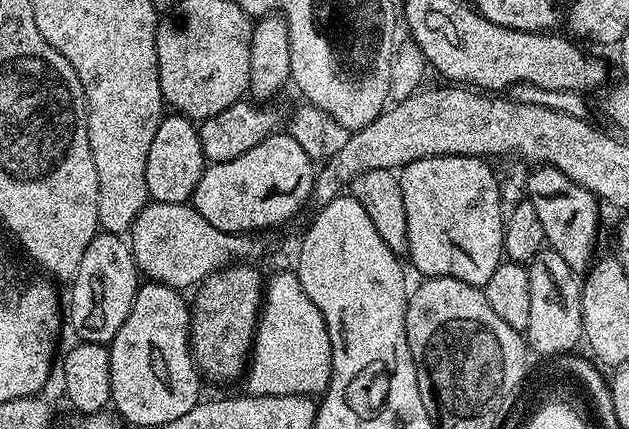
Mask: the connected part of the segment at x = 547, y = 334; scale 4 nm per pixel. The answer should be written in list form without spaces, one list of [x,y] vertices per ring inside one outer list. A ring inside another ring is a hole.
[[[542,250],[537,257],[530,260],[528,265],[529,281],[531,282],[531,319],[527,322],[527,330],[524,337],[528,347],[533,348],[541,356],[556,358],[565,353],[572,353],[583,340],[581,331],[581,285],[578,279],[551,250]]]

